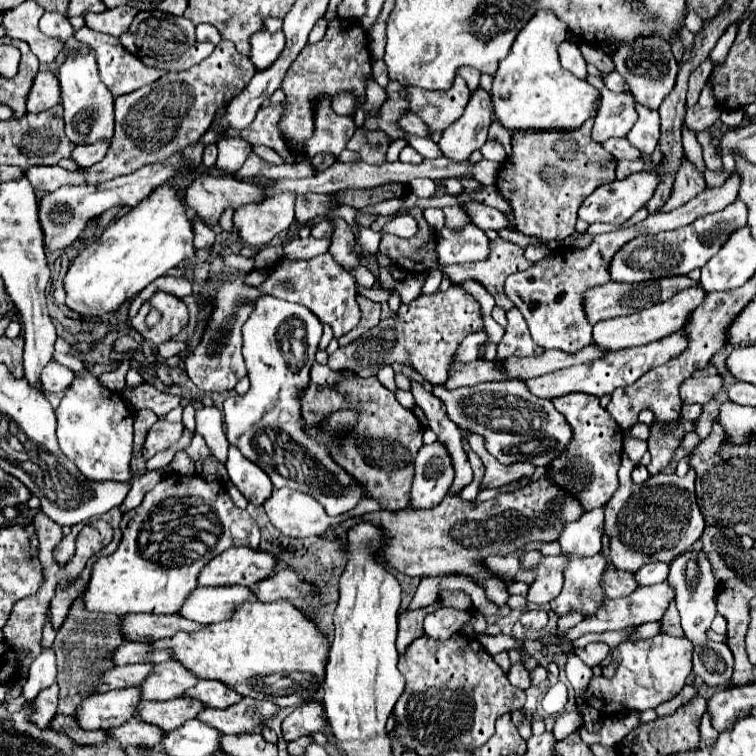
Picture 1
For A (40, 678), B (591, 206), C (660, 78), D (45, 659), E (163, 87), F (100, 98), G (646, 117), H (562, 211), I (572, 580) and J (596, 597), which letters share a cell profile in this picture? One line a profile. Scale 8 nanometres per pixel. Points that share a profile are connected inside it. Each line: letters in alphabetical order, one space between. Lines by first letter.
A D
B
C
E
F
G
H
I J

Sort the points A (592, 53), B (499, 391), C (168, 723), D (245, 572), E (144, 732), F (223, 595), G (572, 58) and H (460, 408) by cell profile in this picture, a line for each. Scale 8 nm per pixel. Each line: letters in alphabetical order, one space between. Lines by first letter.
A
B H
C
D
E
F
G

